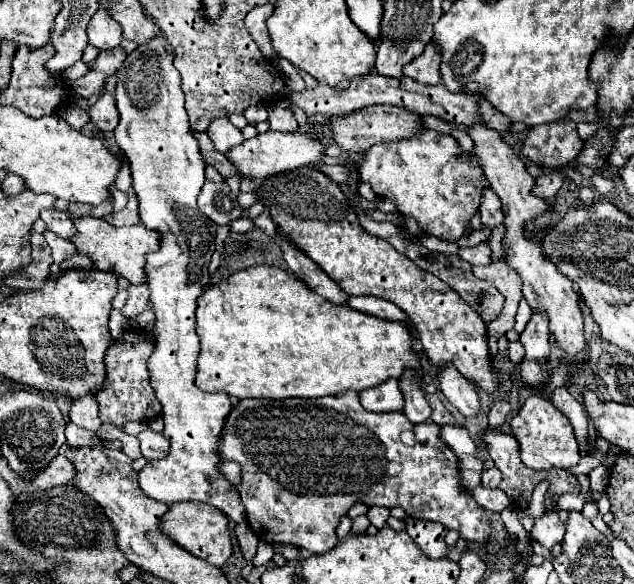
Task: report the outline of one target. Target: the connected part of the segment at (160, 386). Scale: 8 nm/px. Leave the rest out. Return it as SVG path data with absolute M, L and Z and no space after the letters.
M155 36L153 40L137 46L127 60L123 62L115 92L115 102L119 110L119 124L115 128L115 142L117 146L127 154L127 160L131 164L131 176L133 176L133 190L139 198L139 216L145 228L155 230L161 234L161 250L147 254L145 264L145 278L149 286L149 302L155 312L155 350L149 358L149 374L151 374L151 386L157 394L157 400L161 402L161 414L163 414L163 434L169 440L169 454L161 460L149 460L145 468L139 472L139 486L145 496L173 504L173 502L205 502L215 508L219 508L229 520L233 522L245 522L245 512L241 506L241 498L237 490L231 486L231 482L217 470L217 464L221 458L217 458L217 444L219 434L223 430L225 418L231 410L231 400L223 392L203 392L195 386L195 372L197 372L197 356L199 356L199 338L195 332L195 306L197 298L201 296L203 288L209 284L209 272L207 266L211 262L211 254L215 252L215 232L217 226L201 214L197 208L197 196L201 192L201 186L205 182L205 162L199 154L197 140L191 134L187 112L185 112L185 100L183 90L179 82L179 72L173 66L173 48L163 36Z

